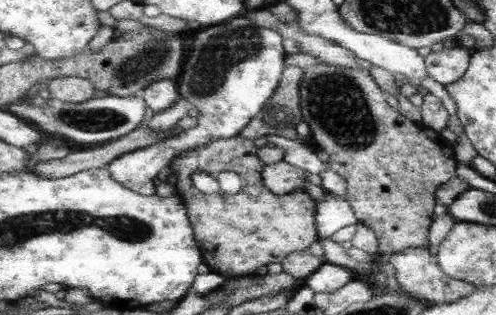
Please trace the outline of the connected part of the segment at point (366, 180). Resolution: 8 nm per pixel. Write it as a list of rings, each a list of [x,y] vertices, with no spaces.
[[[318,63],[303,75],[299,85],[304,120],[312,130],[310,141],[319,144],[320,150],[330,157],[329,166],[345,179],[347,194],[344,197],[353,207],[359,223],[376,232],[378,252],[391,256],[408,249],[429,248],[429,228],[438,205],[436,190],[457,177],[458,173],[454,144],[447,142],[438,131],[412,122],[395,107],[389,106],[387,94],[365,69]]]

